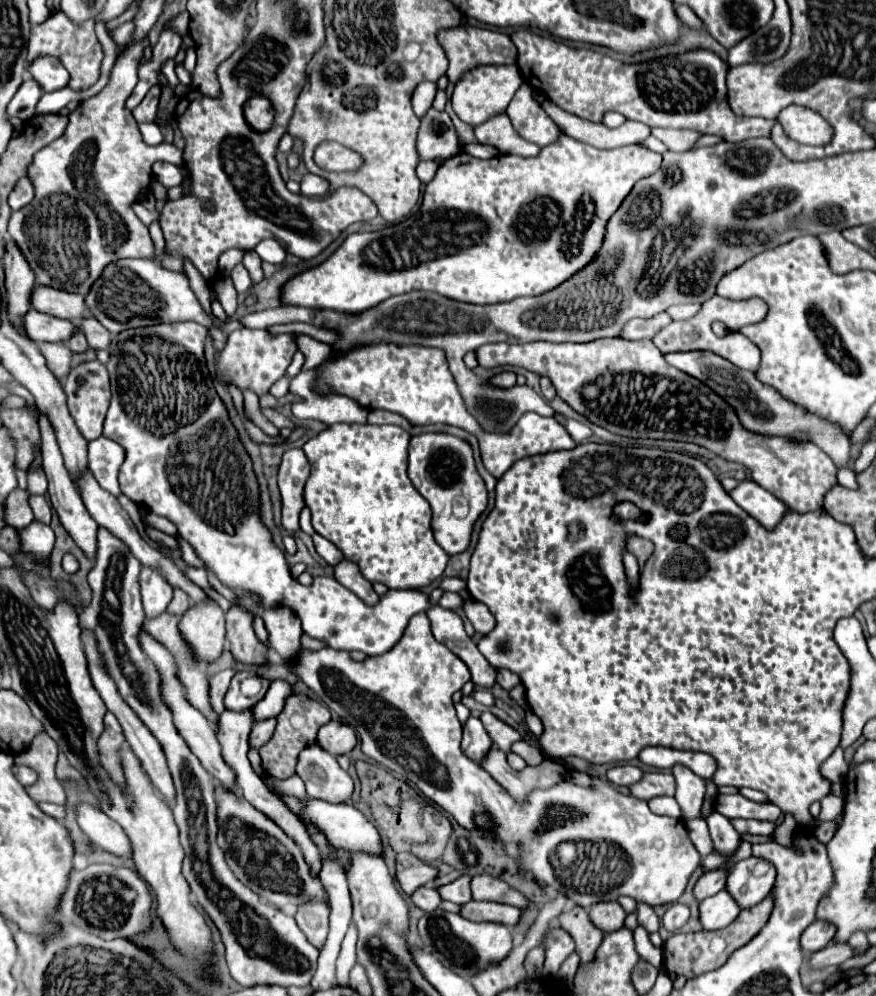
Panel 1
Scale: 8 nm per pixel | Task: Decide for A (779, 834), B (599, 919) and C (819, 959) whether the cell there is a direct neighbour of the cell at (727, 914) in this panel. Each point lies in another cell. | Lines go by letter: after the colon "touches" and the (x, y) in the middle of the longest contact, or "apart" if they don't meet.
A: apart
B: apart
C: apart

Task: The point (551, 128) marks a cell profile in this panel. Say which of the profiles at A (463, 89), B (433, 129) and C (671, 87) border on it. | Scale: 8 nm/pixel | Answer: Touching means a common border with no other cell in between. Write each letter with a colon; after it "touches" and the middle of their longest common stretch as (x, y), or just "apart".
A: touches (513, 96)
B: apart
C: touches (529, 85)

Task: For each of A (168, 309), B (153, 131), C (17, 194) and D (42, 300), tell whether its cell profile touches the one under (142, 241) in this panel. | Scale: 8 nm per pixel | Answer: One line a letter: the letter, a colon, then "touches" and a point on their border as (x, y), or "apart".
A: touches (113, 262)
B: touches (143, 138)
C: touches (33, 196)
D: touches (61, 289)

